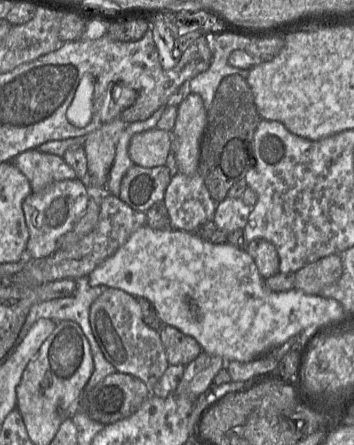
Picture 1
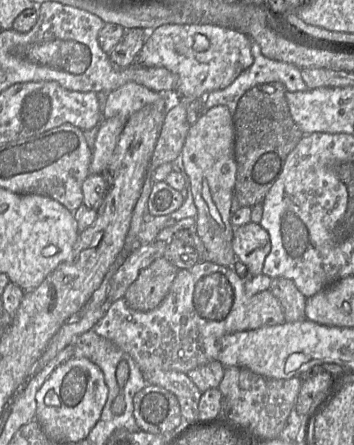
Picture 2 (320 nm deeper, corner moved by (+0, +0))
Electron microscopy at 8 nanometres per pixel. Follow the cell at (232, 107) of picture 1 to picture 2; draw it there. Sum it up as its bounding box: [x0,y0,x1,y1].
[233,82,304,207]

